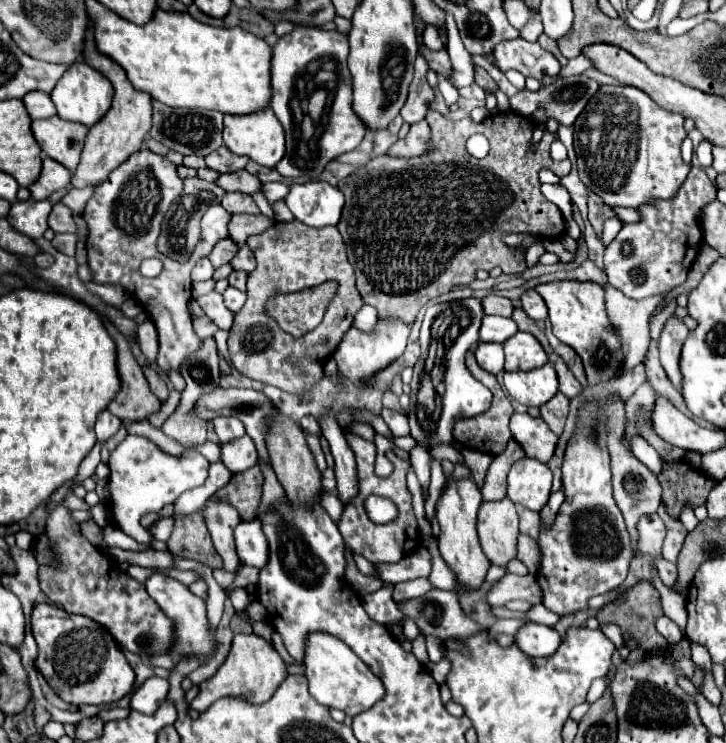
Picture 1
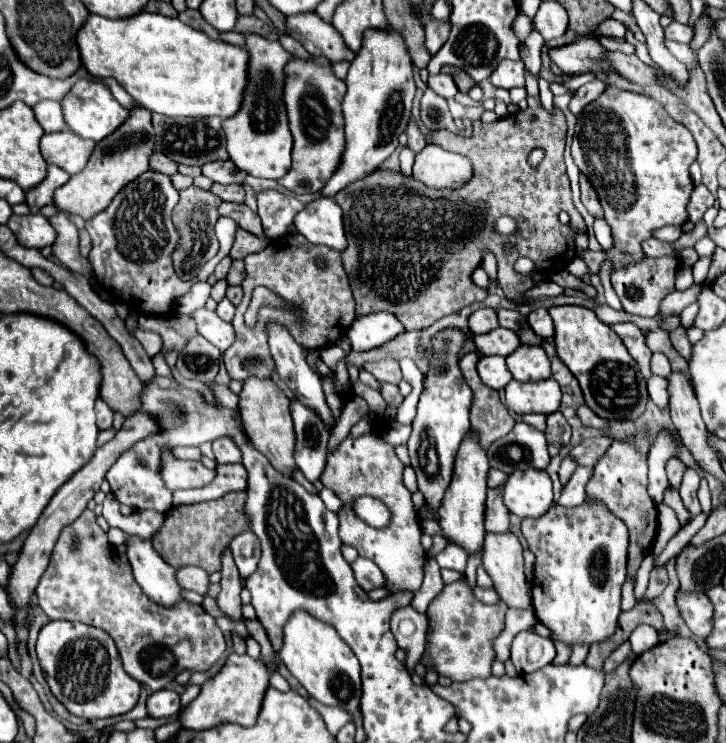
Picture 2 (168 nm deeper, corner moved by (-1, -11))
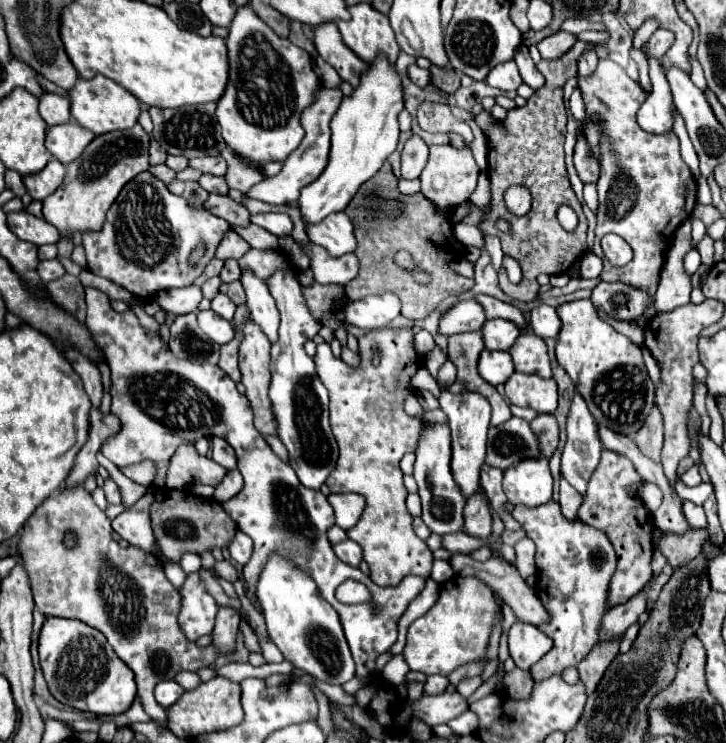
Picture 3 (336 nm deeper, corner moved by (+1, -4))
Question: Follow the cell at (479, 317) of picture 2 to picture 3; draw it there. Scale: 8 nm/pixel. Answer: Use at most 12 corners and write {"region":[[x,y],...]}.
{"region":[[471,301],[453,305],[439,323],[443,335],[477,331],[487,321]]}

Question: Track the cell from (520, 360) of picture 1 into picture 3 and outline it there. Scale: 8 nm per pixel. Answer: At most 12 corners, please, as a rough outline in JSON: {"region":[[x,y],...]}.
{"region":[[531,331],[509,349],[515,371],[551,377],[547,345]]}

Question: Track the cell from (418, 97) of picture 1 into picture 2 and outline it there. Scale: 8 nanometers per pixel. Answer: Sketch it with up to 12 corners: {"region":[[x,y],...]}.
{"region":[[413,122],[407,126],[407,148],[413,154],[427,146],[423,134]]}

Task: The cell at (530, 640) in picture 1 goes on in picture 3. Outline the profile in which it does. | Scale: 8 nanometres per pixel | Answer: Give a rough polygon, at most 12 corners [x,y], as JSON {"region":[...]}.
{"region":[[515,621],[509,653],[529,671],[553,641],[535,625]]}

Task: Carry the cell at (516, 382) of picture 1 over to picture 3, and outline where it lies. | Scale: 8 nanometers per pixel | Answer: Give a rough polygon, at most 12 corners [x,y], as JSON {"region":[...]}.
{"region":[[513,373],[505,395],[537,413],[557,409],[555,379]]}

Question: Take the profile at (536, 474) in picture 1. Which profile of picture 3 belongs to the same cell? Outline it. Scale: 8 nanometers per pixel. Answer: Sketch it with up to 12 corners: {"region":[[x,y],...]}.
{"region":[[545,457],[503,473],[513,505],[551,501],[553,477]]}

